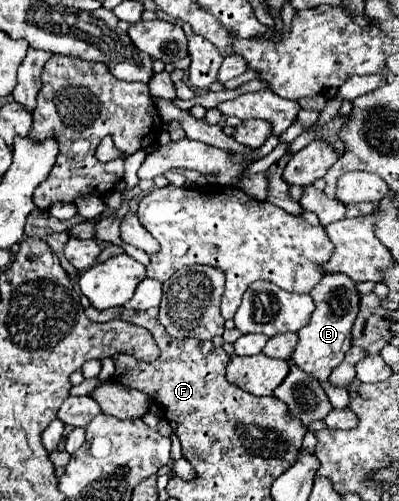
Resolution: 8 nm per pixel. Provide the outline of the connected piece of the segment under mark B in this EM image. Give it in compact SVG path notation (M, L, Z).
M325 274L319 280L319 284L309 292L309 296L315 300L317 308L315 308L309 324L297 332L299 344L297 344L297 350L293 352L293 362L301 370L313 374L315 378L319 378L319 382L323 382L323 389L334 408L345 409L348 408L350 402L347 390L334 387L327 378L329 378L331 370L341 364L341 360L345 358L345 352L351 346L351 328L359 314L361 296L357 292L357 284L345 274Z

